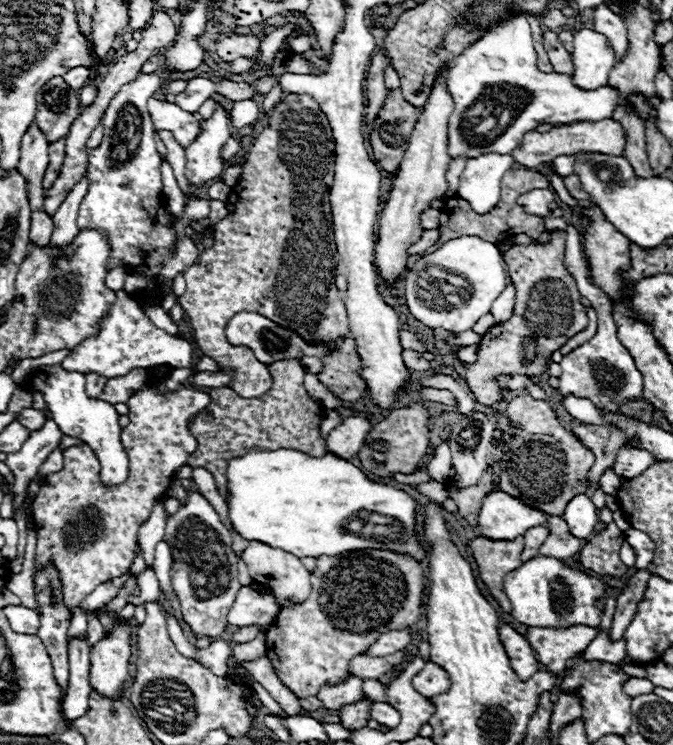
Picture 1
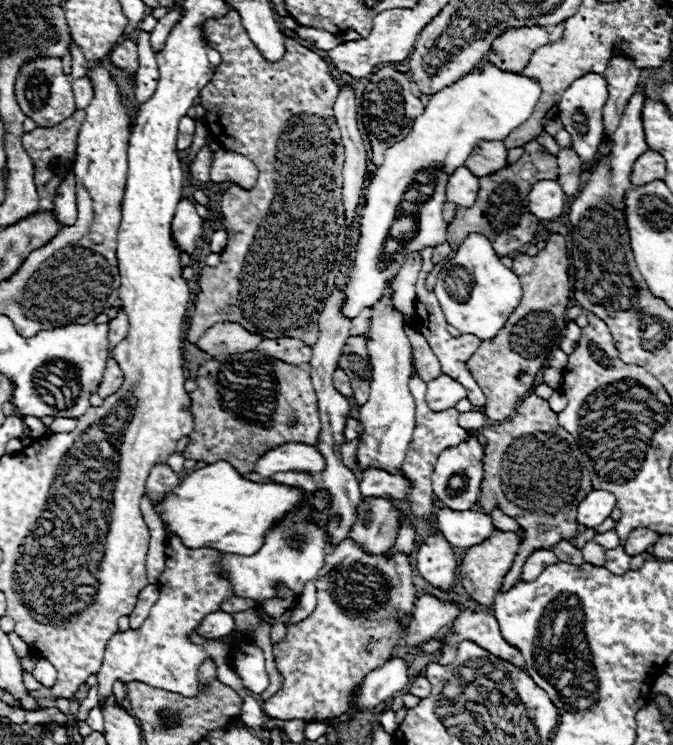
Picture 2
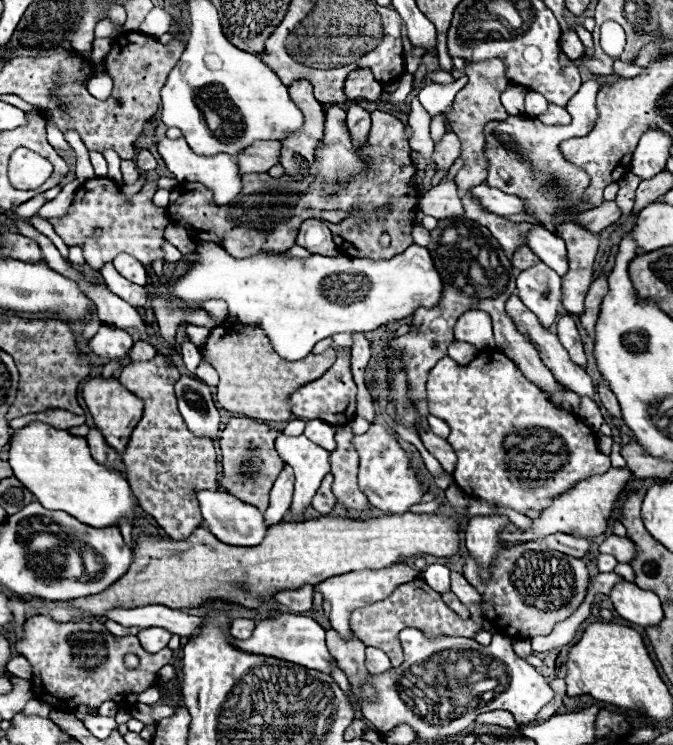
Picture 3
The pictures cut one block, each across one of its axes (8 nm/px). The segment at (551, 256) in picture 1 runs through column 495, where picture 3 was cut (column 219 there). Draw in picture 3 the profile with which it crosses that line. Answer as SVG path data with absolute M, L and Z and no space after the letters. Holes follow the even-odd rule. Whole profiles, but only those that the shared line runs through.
M232 318L212 330L208 340L200 346L200 354L220 374L220 382L216 386L216 400L220 408L274 422L290 420L292 410L286 400L292 390L320 378L336 362L334 348L328 348L324 354L308 354L300 362L288 362L274 352L266 334L260 328L246 326Z

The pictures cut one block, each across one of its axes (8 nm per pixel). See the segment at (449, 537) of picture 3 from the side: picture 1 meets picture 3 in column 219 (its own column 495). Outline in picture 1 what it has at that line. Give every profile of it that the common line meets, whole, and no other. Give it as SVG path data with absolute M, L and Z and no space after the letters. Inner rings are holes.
M478 536L472 540L472 556L478 564L480 578L488 586L488 592L496 598L500 608L504 612L510 612L510 600L506 596L504 588L504 576L518 568L522 564L520 554L522 554L524 538L518 536L514 540L490 540L484 536Z

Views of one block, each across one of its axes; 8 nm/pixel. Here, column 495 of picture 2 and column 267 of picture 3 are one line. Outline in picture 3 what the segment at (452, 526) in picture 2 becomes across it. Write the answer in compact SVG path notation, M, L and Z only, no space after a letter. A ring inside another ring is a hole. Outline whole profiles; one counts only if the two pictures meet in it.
M208 490L198 492L198 500L200 500L202 516L204 516L204 526L210 528L210 532L220 542L226 542L232 546L256 546L266 536L268 526L264 522L262 512L256 510L256 506L244 504L226 492L208 492Z

